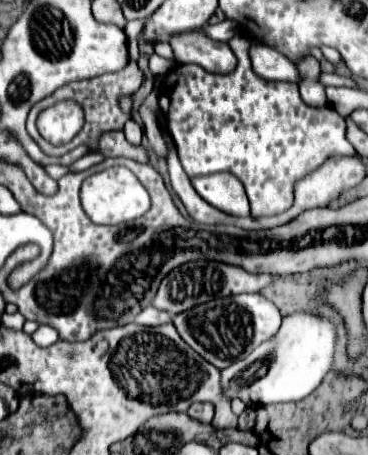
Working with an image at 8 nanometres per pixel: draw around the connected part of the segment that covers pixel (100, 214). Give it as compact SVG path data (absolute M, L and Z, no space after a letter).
M111 167L111 169L105 169L105 171L85 179L85 183L81 187L81 203L93 223L119 225L119 223L141 217L149 209L149 195L129 169Z

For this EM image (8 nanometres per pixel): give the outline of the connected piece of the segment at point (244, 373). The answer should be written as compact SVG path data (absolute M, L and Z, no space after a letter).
M295 313L283 319L277 335L259 345L249 357L235 361L221 371L221 391L233 401L239 399L247 407L301 401L313 393L329 373L335 349L335 327L331 321Z

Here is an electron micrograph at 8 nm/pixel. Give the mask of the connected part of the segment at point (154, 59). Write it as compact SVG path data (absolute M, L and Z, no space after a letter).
M153 53L153 55L149 57L149 69L151 69L151 73L153 73L153 75L165 75L173 65L175 65L175 61L173 61L173 59L159 57L157 53Z

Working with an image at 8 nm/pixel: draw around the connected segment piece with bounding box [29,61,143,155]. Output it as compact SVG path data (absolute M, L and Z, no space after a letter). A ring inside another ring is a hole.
M129 61L129 63L125 65L125 69L121 69L121 71L117 71L117 73L107 73L107 75L93 77L93 79L87 79L87 81L67 83L67 85L59 87L55 93L51 93L49 97L45 97L45 99L41 99L39 103L33 105L33 109L29 111L29 135L31 135L31 137L37 141L37 145L39 145L45 153L49 153L49 155L59 155L59 151L69 151L69 149L75 149L77 145L87 145L90 149L98 149L98 139L103 133L123 129L125 121L131 118L131 115L127 115L119 109L119 95L125 95L125 93L129 93L129 91L137 91L141 87L141 83L143 83L143 71L137 67L135 61ZM59 95L91 95L91 97L87 97L85 103L83 103L83 109L85 109L85 127L77 133L77 137L73 137L71 143L61 145L61 147L55 147L55 145L47 143L47 141L39 135L39 131L37 131L37 127L35 127L35 121L37 121L37 115L39 115L45 107L53 105L53 97L59 97Z

